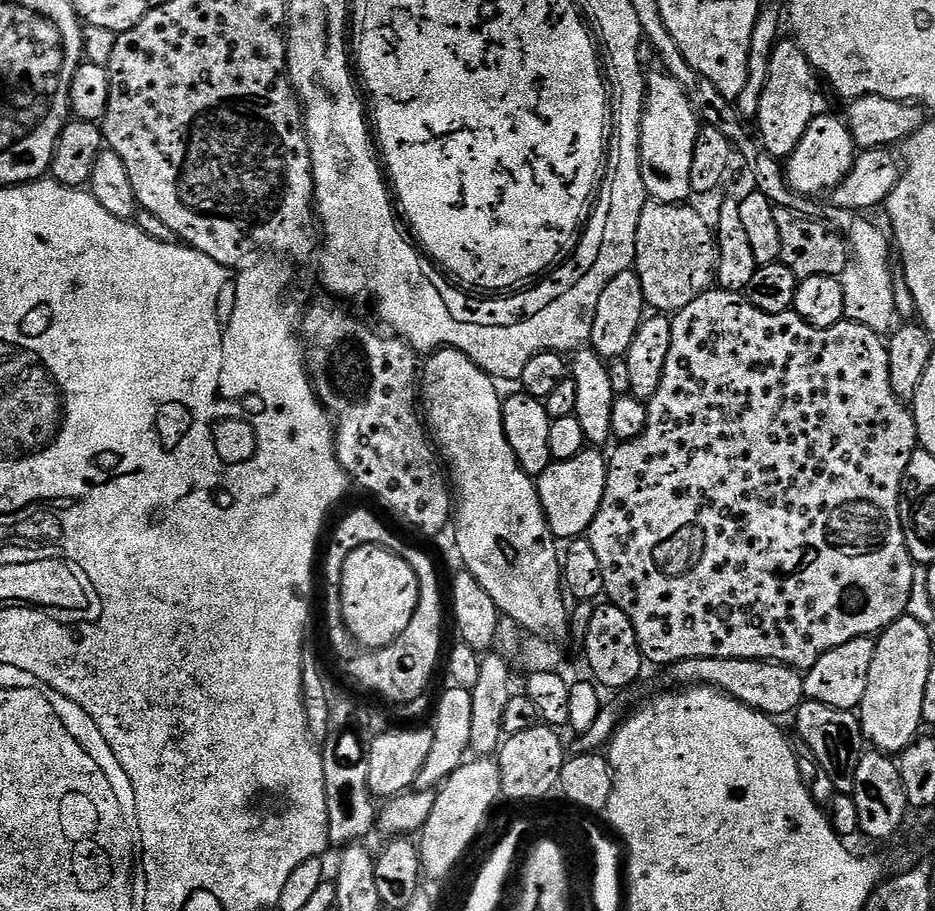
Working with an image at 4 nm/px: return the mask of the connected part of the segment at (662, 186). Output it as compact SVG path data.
M663 70L649 71L646 76L644 117L640 120L640 169L644 191L653 200L682 204L692 196L690 166L694 163L694 142L702 121L690 106L686 90Z

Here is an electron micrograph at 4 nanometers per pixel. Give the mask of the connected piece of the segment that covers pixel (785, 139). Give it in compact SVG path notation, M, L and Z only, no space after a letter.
M781 39L772 49L766 90L762 90L762 102L758 102L758 114L754 118L760 143L771 156L777 158L791 155L818 112L812 101L812 92L808 89L808 75L813 75L814 69L799 44L788 40Z

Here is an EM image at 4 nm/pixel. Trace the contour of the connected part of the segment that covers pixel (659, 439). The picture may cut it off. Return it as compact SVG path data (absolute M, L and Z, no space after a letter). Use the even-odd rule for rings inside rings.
M719 286L702 293L698 298L694 298L694 302L690 302L690 306L686 306L671 317L671 322L670 354L666 354L666 370L662 370L662 386L658 386L658 394L654 394L654 398L647 401L648 421L646 422L646 430L642 430L642 434L638 438L617 443L615 445L617 448L613 450L612 456L610 452L607 457L606 494L602 494L602 506L598 506L598 514L586 533L586 538L590 542L590 546L594 546L594 551L597 552L599 562L602 565L602 578L604 579L604 590L607 599L611 603L617 604L626 614L626 618L630 618L630 622L638 634L640 648L644 651L645 661L649 665L664 664L663 666L671 666L680 660L742 658L743 660L773 660L775 664L789 664L792 668L804 670L812 668L814 662L818 662L818 658L822 658L822 654L826 654L854 638L862 638L863 636L872 638L883 632L899 616L907 613L910 590L914 586L914 574L918 571L911 554L908 553L906 538L900 521L900 487L904 481L906 466L910 466L910 458L918 451L918 441L916 439L916 423L911 411L906 407L905 401L896 397L890 386L888 345L882 339L881 333L870 330L861 324L855 324L853 320L845 319L829 328L815 328L806 323L796 312L791 310L778 314L763 312L758 310L758 306L749 302L747 295L739 292L728 292ZM828 506L830 506L830 512L840 514L840 518L842 518L842 510L846 512L848 524L846 524L846 528L840 528L840 540L842 540L842 530L846 530L844 538L848 538L848 542L844 544L844 546L848 546L848 550L844 550L844 554L840 550L838 550L838 554L832 554L834 546L838 546L838 544L822 544L820 542L822 534L824 534L824 528L828 524L828 520L826 520L828 516L824 516L824 514L828 514Z

